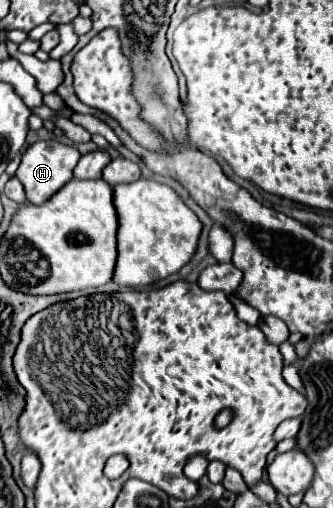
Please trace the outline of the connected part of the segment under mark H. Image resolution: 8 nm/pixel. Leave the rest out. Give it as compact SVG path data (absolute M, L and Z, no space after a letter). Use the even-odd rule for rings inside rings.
M47 140L47 142L35 142L31 144L23 156L21 156L21 166L17 168L17 178L21 180L21 184L25 186L25 194L27 200L31 204L43 204L45 200L49 200L59 188L63 188L71 178L73 178L73 168L77 166L81 154L77 152L75 146L67 146L61 144L57 140Z

